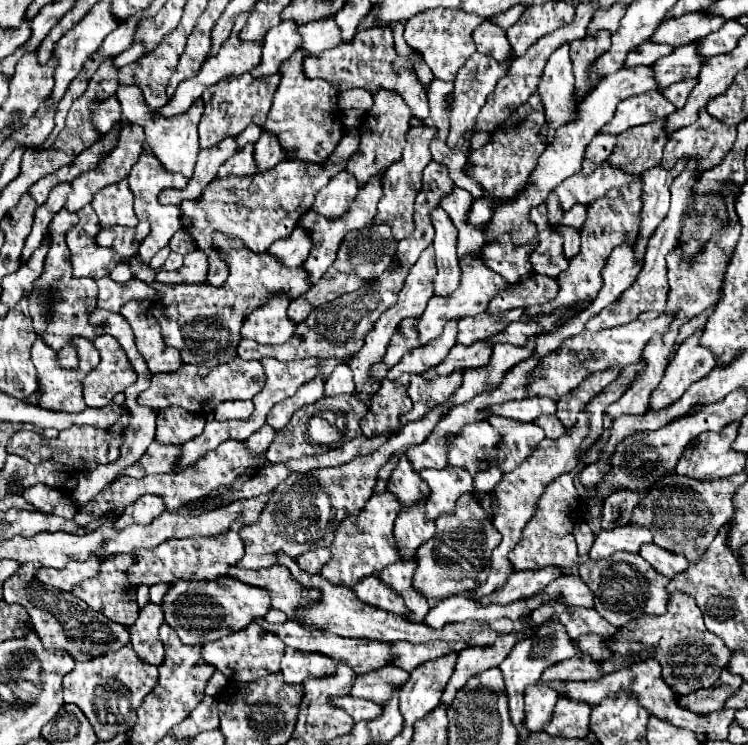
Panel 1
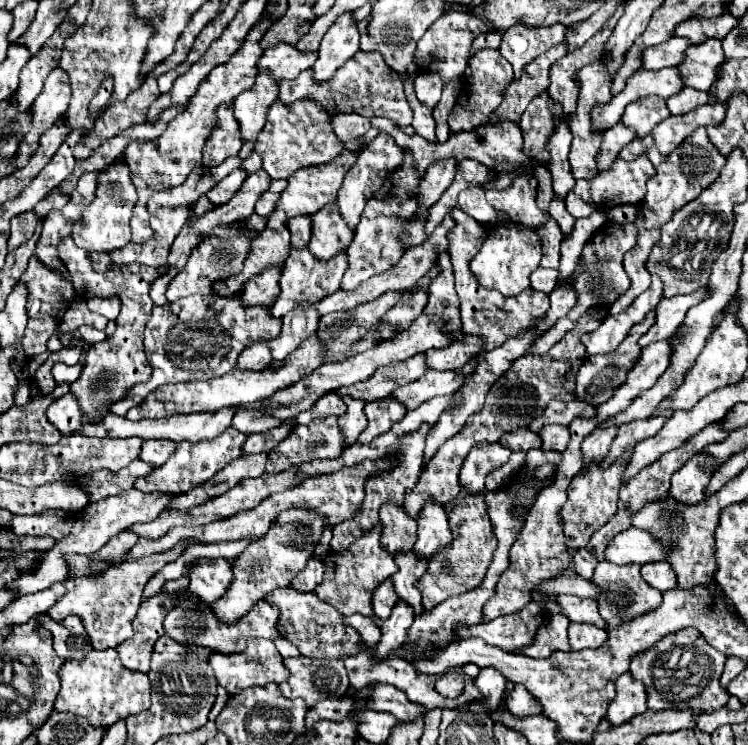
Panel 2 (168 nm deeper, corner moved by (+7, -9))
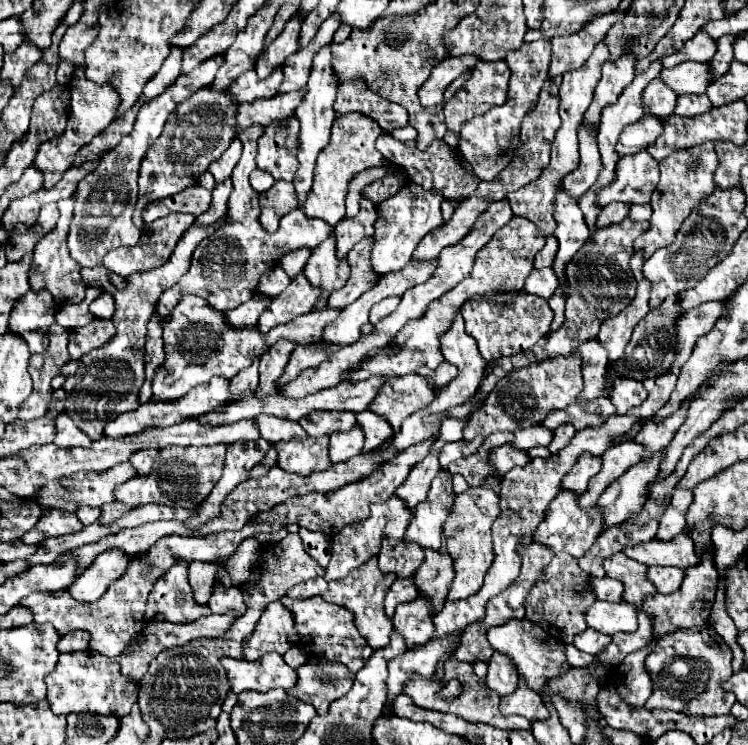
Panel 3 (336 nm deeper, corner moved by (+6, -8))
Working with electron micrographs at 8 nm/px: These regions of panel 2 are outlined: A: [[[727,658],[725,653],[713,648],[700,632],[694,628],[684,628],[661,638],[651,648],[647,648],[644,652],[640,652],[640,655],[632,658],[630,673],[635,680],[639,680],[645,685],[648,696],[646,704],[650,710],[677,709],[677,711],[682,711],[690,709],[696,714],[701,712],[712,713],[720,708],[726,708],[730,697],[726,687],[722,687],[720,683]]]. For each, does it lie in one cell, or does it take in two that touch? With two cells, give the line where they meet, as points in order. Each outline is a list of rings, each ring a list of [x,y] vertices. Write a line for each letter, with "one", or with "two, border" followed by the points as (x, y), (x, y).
A: one

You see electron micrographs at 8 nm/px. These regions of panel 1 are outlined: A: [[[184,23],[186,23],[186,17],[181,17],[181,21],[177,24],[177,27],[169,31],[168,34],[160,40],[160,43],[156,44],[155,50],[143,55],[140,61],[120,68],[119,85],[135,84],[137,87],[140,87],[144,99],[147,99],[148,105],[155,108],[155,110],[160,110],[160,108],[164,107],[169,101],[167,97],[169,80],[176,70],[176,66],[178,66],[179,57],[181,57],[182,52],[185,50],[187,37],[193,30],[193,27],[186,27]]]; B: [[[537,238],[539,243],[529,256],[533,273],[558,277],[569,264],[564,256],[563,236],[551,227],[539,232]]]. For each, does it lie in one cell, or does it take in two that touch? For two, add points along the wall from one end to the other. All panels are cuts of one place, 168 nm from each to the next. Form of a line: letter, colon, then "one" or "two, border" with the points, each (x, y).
A: one
B: one

